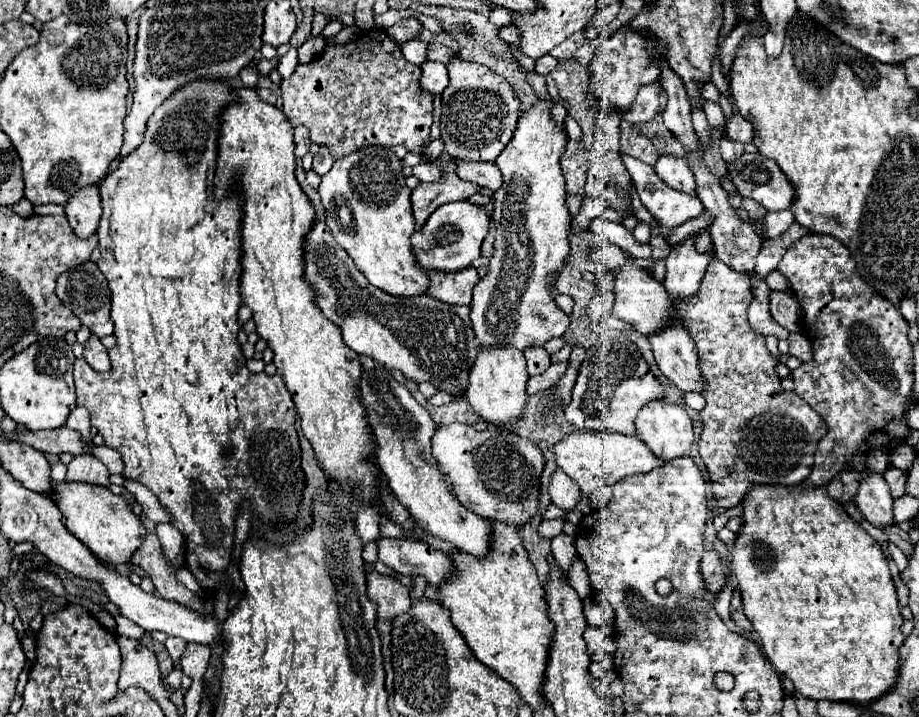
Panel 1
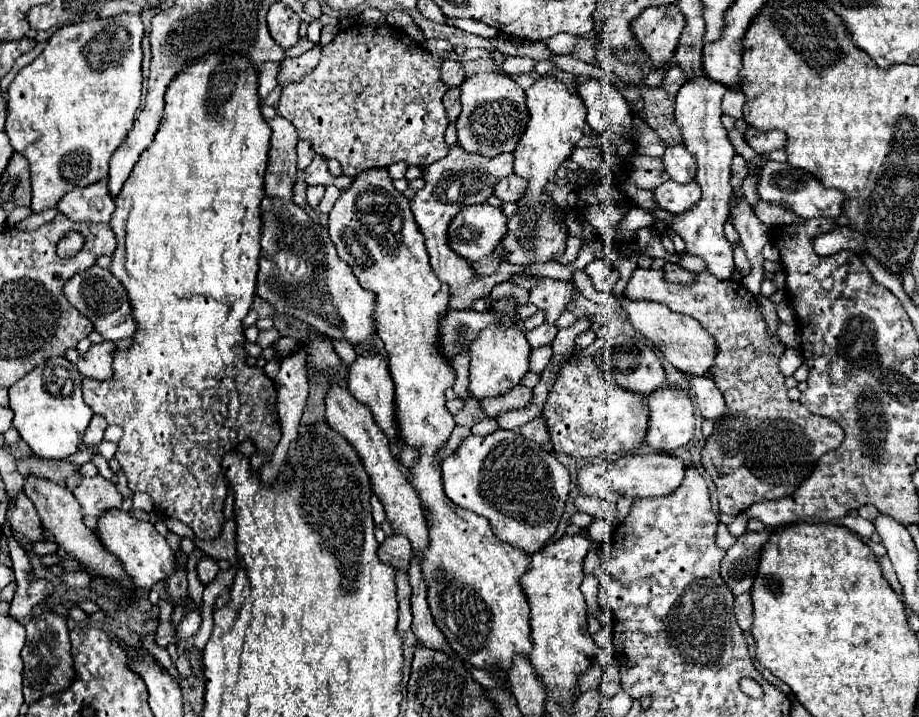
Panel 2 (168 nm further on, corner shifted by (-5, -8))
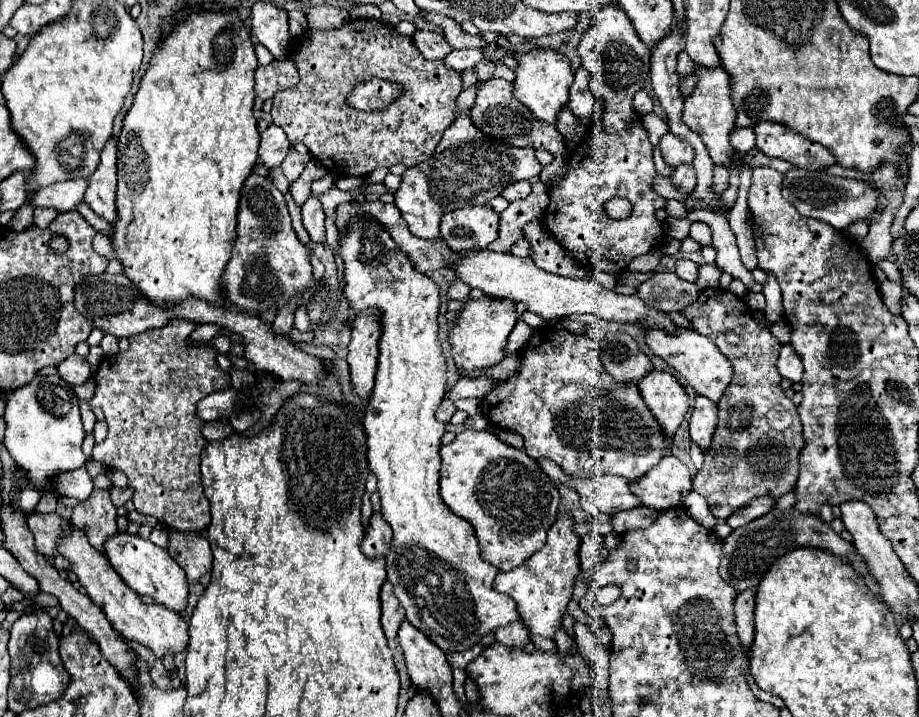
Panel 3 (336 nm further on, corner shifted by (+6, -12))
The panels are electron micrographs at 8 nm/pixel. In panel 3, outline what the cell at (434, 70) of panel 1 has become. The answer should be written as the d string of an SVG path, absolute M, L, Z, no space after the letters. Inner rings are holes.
M454 49L446 59L444 63L448 65L448 69L456 69L456 71L466 71L466 69L472 69L476 67L476 61L482 59L482 49Z

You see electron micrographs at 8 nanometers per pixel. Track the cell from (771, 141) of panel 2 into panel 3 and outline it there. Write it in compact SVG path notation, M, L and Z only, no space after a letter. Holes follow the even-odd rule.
M762 121L754 127L754 133L756 147L768 157L790 161L794 167L808 171L822 171L836 165L836 157L828 147L802 137L782 123Z

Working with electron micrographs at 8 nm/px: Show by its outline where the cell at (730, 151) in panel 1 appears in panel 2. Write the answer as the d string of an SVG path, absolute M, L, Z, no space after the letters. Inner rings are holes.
M735 155L733 163L731 163L731 187L735 191L739 191L741 181L745 179L745 175L747 175L747 163L745 163L745 159L741 155Z

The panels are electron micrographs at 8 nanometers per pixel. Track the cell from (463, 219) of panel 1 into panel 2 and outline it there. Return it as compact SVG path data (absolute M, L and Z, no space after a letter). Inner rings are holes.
M487 203L463 207L449 225L449 247L475 263L493 253L505 233L505 223L503 211Z

